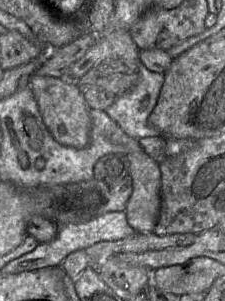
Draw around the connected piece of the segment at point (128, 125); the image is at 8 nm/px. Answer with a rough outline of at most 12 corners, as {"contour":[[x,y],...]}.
{"contour":[[140,61],[136,85],[106,114],[131,138],[161,136],[148,123],[164,74]]}

